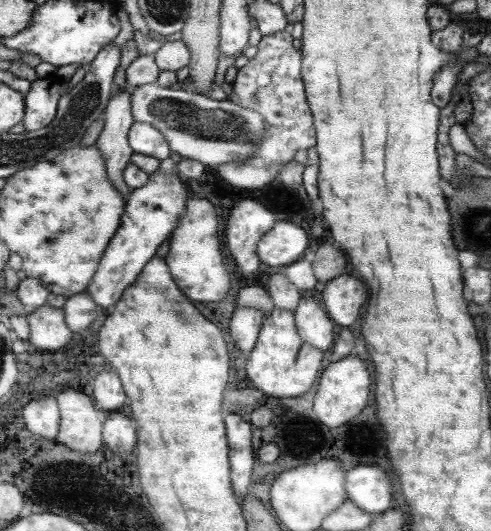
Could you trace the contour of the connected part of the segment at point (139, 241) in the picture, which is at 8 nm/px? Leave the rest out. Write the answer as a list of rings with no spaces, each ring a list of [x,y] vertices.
[[[176,170],[170,174],[152,172],[144,186],[128,194],[126,202],[126,212],[119,232],[112,237],[111,244],[99,262],[98,272],[86,290],[104,313],[120,300],[126,288],[135,284],[143,274],[144,268],[150,264],[158,246],[170,234],[174,234],[176,228],[179,228],[180,220],[184,218],[184,213],[187,212],[186,188],[178,180]]]

